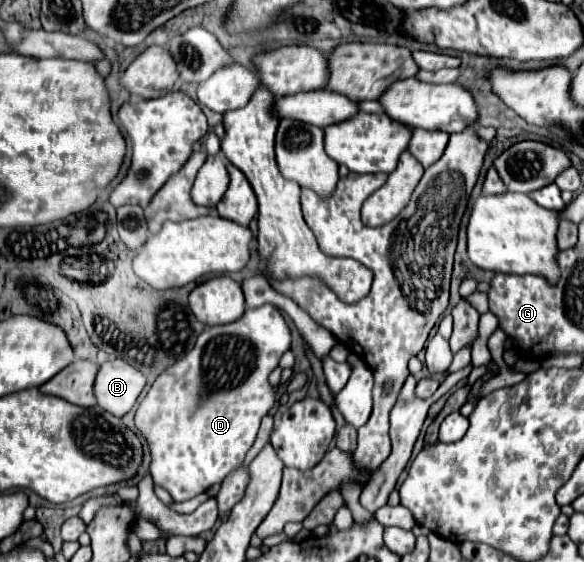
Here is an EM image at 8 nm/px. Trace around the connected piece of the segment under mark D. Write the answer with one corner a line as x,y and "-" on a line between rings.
273,304
247,308
245,314
231,324
205,326
195,348
155,380
135,414
135,426
147,438
151,448
150,474
155,485
162,486
173,500
181,502
205,492
243,464
245,454
255,442
263,416
277,404
277,392
269,384
269,374
279,366
281,356
289,348
291,328

